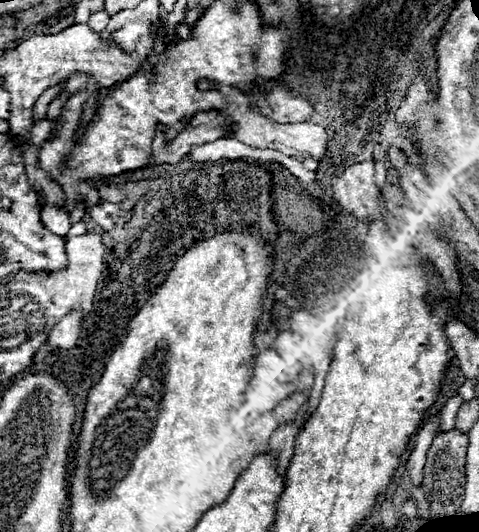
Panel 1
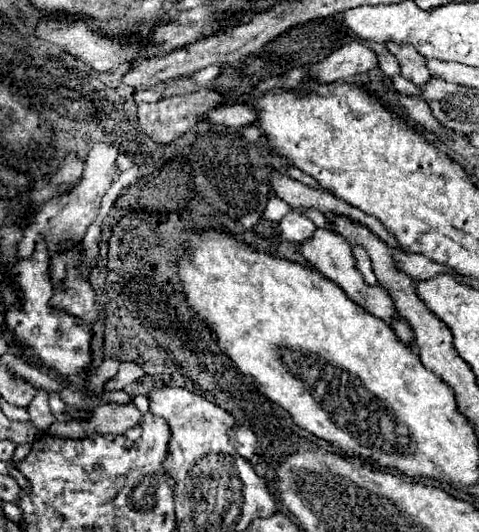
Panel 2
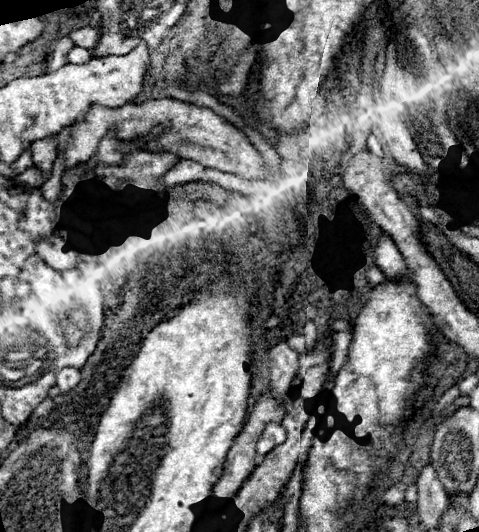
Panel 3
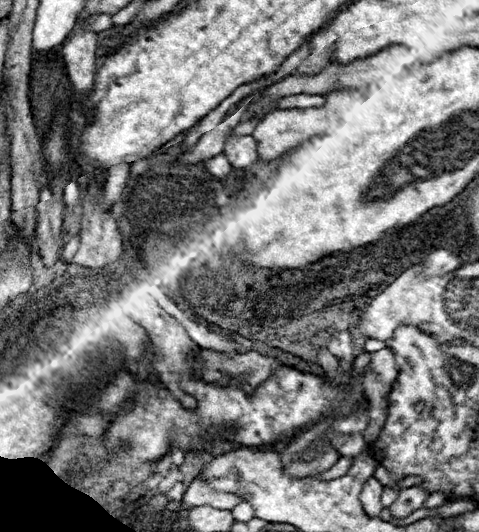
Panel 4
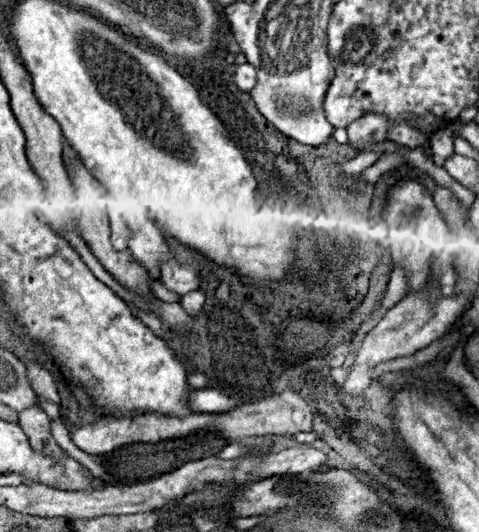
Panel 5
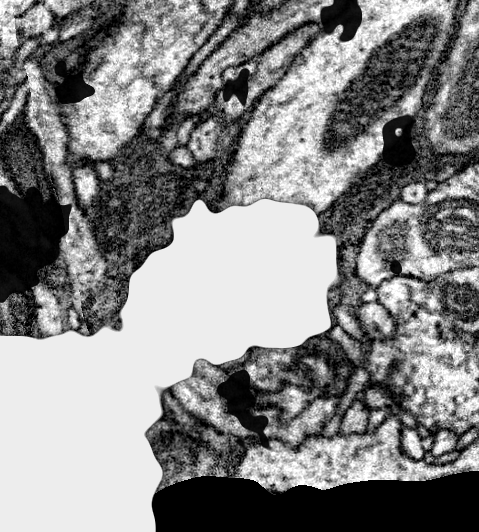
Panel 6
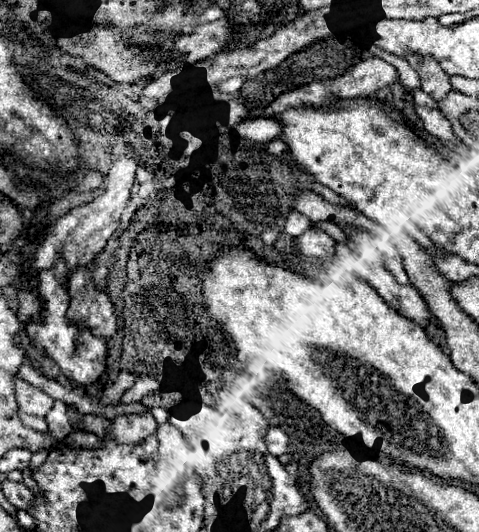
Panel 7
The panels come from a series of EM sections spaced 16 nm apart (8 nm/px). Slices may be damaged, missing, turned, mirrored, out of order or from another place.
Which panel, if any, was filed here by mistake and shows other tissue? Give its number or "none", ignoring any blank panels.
none

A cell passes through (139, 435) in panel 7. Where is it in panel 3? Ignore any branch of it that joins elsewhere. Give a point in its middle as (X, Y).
(56, 252)

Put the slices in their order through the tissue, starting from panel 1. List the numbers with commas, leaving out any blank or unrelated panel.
1, 4, 2, 7, 5, 6, 3

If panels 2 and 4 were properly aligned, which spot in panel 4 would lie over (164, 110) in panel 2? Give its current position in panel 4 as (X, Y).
(89, 238)

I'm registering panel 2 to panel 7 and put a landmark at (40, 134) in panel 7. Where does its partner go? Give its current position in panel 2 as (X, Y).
(19, 124)

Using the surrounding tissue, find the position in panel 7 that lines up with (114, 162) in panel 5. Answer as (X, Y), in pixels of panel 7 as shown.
(393, 337)

